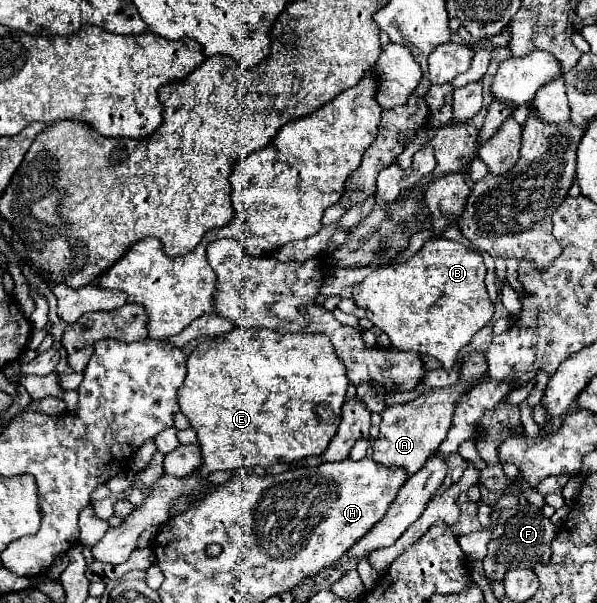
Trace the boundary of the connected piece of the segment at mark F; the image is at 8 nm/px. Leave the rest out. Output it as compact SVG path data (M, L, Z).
M525 503L521 509L517 509L517 513L513 517L507 519L505 533L501 537L495 537L495 539L489 541L489 553L483 559L487 579L489 581L503 579L507 569L535 567L535 565L543 563L543 561L547 561L547 557L551 557L549 547L551 547L551 541L553 541L555 533L557 533L557 527L553 523L549 523L549 519L545 519L541 509Z

